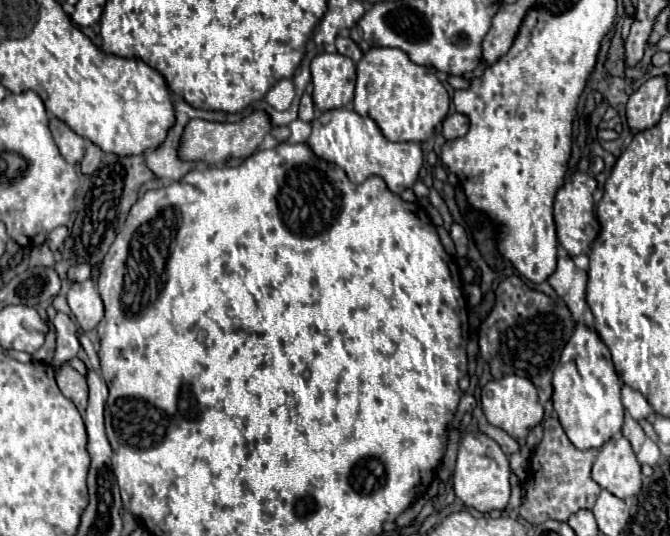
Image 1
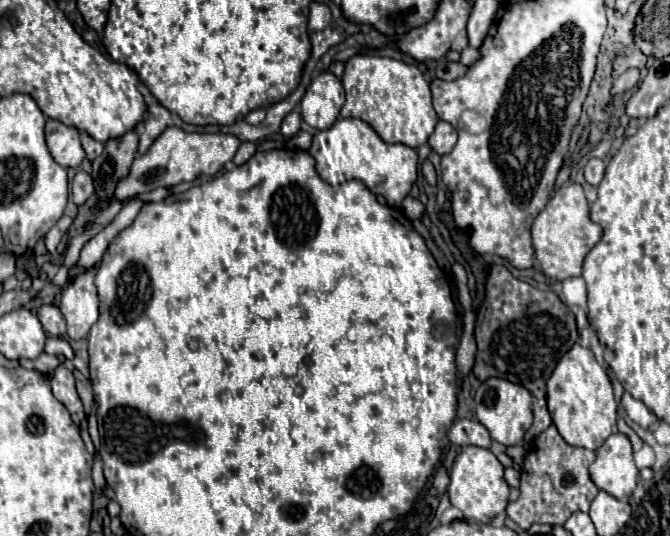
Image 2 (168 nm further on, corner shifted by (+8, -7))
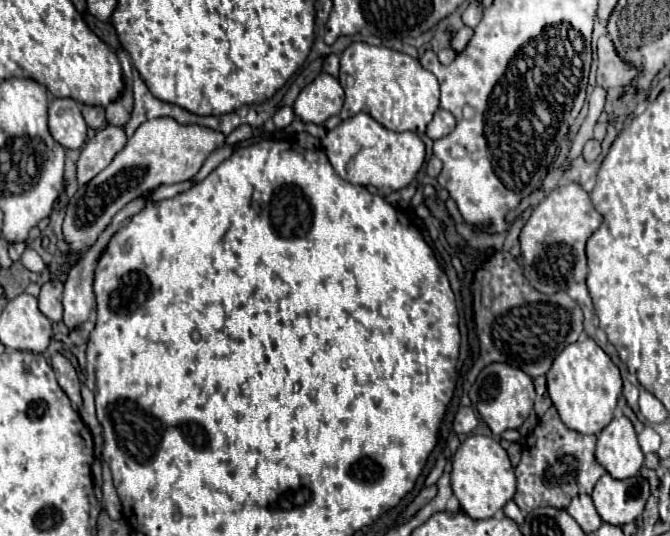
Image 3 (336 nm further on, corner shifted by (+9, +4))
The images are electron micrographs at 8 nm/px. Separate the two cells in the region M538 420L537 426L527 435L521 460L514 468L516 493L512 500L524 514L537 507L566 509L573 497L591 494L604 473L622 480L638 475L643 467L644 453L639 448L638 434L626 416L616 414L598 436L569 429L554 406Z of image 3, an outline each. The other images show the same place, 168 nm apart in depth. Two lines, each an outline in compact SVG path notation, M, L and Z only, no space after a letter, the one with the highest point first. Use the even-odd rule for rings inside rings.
M552 406L538 418L537 426L522 445L521 460L514 468L516 493L513 502L524 514L537 507L566 509L573 497L591 494L606 469L595 458L598 436L569 429Z
M616 414L599 432L595 458L613 478L622 480L638 475L644 464L644 453L628 417Z

